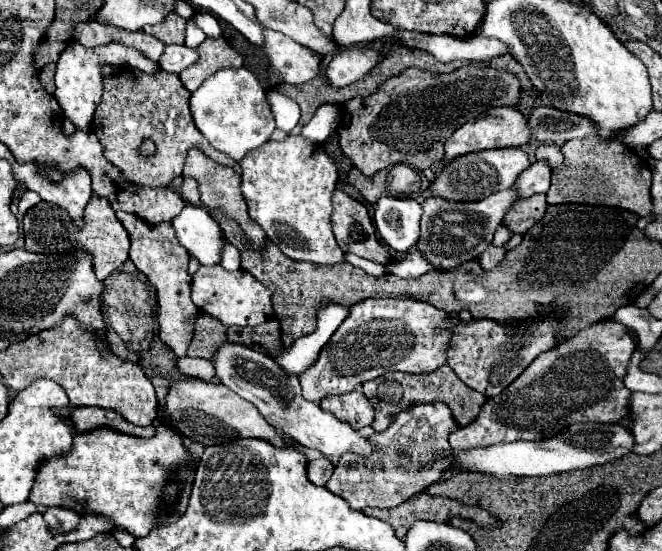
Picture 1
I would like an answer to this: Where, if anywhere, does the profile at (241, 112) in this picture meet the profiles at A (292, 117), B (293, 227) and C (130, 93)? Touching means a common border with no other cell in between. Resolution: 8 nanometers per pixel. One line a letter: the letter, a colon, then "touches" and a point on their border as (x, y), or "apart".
A: touches (271, 109)
B: touches (249, 151)
C: touches (205, 137)

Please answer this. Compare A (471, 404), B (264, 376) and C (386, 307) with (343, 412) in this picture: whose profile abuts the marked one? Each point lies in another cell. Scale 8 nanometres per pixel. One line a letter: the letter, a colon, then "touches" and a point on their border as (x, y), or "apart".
A: touches (370, 403)
B: touches (337, 417)
C: touches (338, 394)

